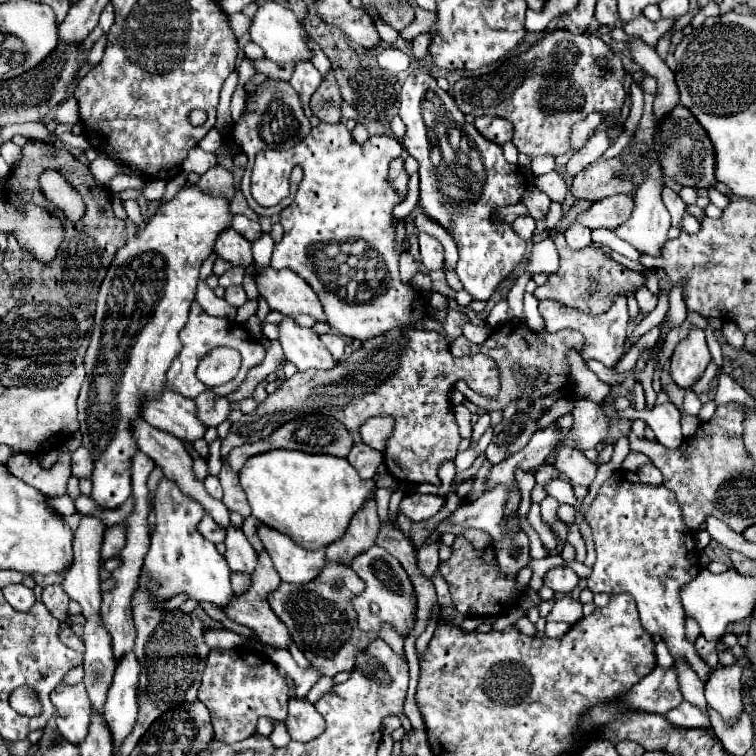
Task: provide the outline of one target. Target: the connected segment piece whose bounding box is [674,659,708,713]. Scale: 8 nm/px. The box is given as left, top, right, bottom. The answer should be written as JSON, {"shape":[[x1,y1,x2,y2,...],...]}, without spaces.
{"shape":[[676,659,674,669,678,673,678,683,684,699,696,707,700,707,704,713,708,713,708,703,704,699,704,681,696,675,696,671,688,665,686,659]]}

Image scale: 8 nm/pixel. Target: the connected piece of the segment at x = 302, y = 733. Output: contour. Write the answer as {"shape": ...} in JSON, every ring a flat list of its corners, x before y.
{"shape":[[292,697,288,701,288,717,284,723,294,741,312,741,324,731,324,719,308,699]]}

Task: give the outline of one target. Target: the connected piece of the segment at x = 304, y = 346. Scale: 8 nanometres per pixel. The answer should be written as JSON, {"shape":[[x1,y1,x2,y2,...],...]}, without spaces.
{"shape":[[284,315,278,323,278,341,284,349,284,357,292,361,298,371,330,369,336,365,318,333,312,327,300,327,290,315]]}

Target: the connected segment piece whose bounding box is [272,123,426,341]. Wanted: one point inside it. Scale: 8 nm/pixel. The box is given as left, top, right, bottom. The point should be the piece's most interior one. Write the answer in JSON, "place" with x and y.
{"place":[343,196]}

